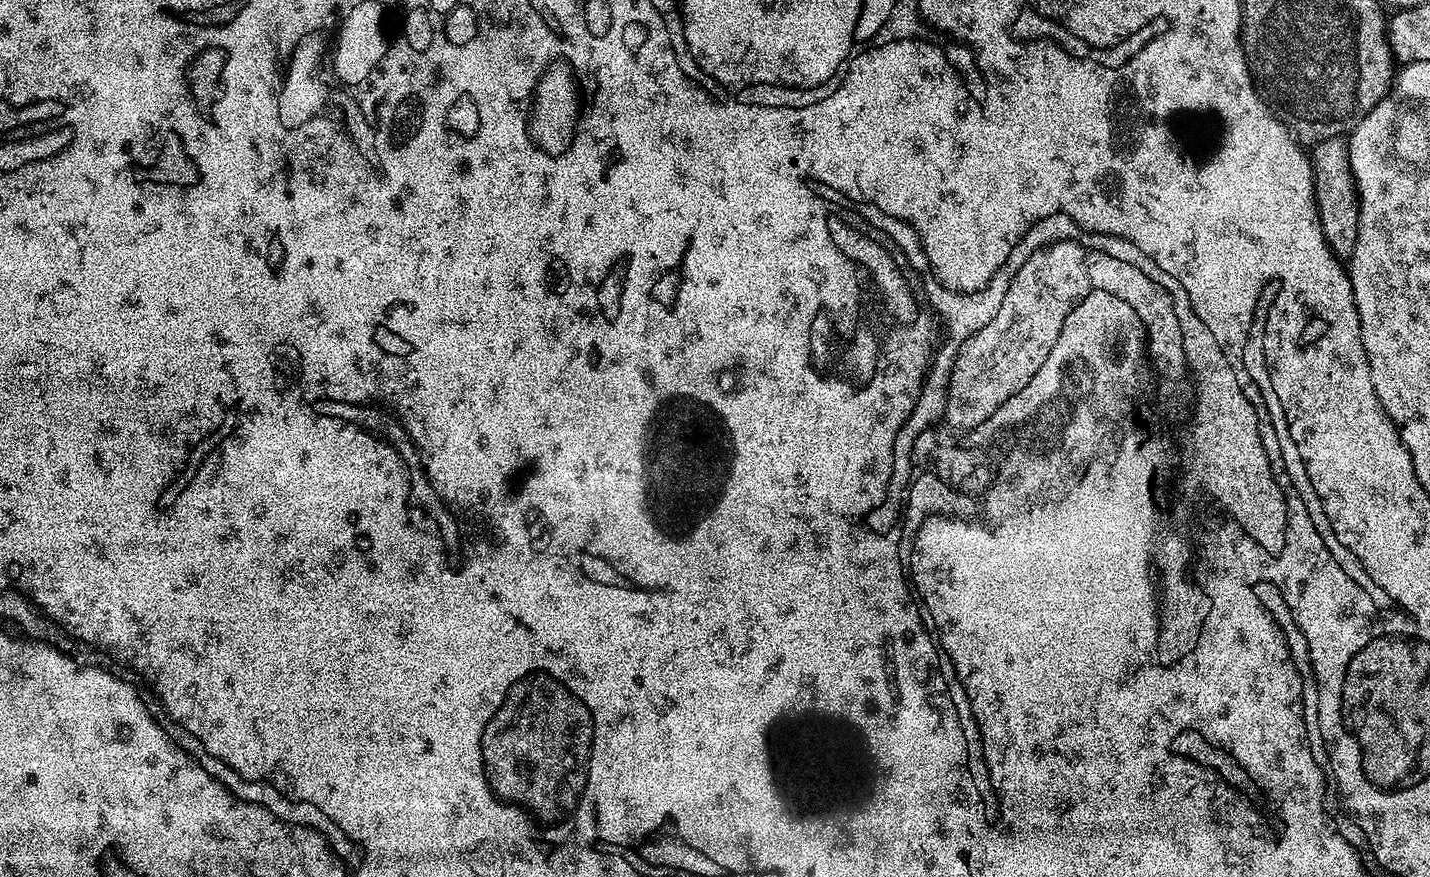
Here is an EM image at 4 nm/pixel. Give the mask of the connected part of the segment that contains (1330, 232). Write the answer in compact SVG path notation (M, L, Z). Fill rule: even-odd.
M1335 136L1319 141L1311 149L1310 159L1316 177L1316 209L1322 226L1322 234L1337 258L1351 257L1354 242L1358 238L1358 214L1360 206L1356 194L1356 179L1352 176L1347 139Z

